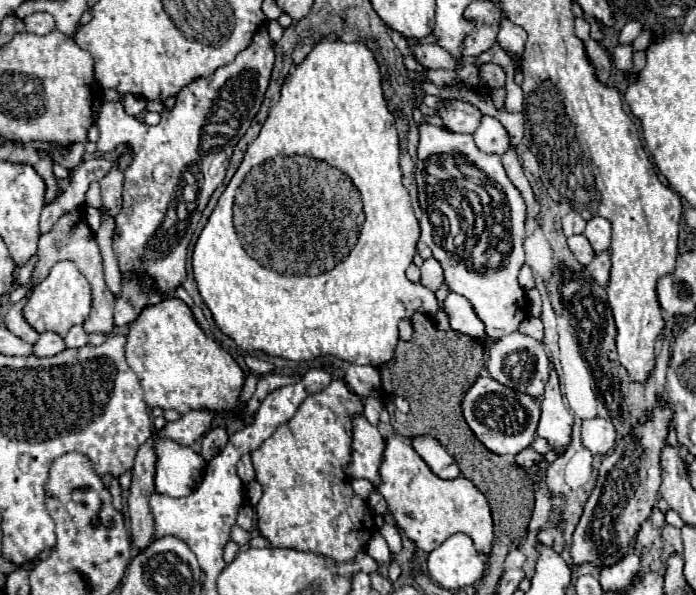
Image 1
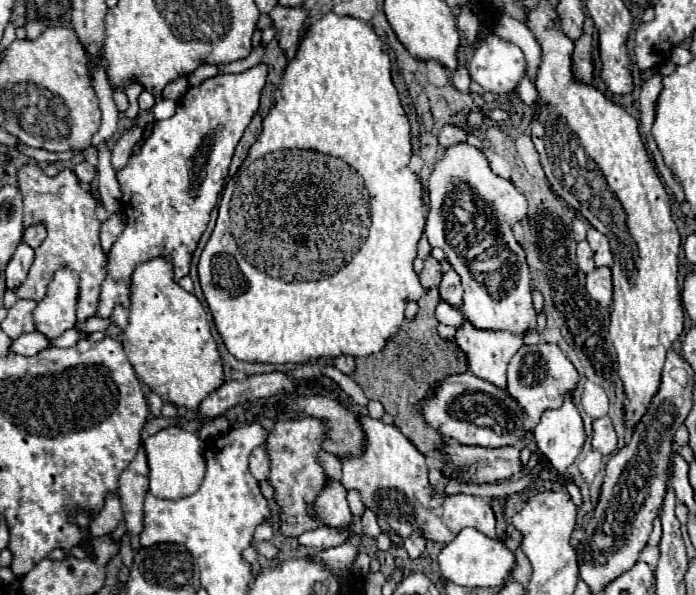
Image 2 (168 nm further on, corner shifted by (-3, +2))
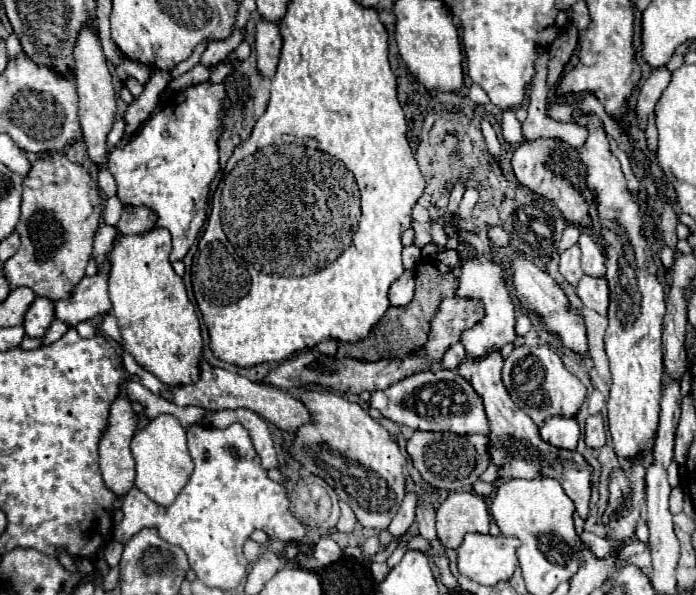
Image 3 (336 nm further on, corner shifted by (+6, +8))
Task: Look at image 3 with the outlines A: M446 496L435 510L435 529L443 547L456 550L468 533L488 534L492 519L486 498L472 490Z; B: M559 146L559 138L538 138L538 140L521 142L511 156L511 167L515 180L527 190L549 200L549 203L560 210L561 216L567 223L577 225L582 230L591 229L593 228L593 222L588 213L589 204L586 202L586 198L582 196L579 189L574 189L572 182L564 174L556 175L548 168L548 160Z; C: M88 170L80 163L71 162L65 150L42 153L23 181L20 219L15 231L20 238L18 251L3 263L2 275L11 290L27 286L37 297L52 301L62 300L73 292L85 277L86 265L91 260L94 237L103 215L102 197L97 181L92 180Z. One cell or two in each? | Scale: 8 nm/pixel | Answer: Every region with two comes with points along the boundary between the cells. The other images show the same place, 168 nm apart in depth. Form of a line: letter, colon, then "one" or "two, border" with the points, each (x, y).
A: one
B: one
C: one

